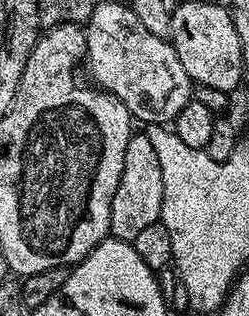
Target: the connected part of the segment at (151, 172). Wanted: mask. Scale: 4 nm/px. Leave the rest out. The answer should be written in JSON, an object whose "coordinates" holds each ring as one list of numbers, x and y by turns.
{"coordinates":[[143,131,136,132,125,143,125,163,121,167,121,179,117,191,113,191,111,204,110,236,117,241,134,241,145,227,158,222,162,215,164,180,156,152]]}

